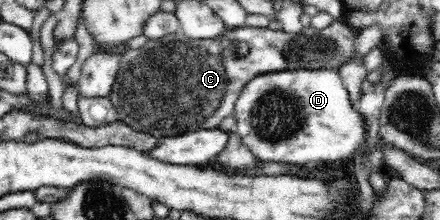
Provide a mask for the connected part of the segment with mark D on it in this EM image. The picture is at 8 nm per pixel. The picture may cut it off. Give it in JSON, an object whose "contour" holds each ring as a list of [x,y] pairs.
{"contour":[[[288,69],[256,76],[243,88],[235,102],[235,131],[241,142],[262,162],[306,165],[350,162],[364,142],[362,114],[351,103],[349,92],[336,69]]]}

